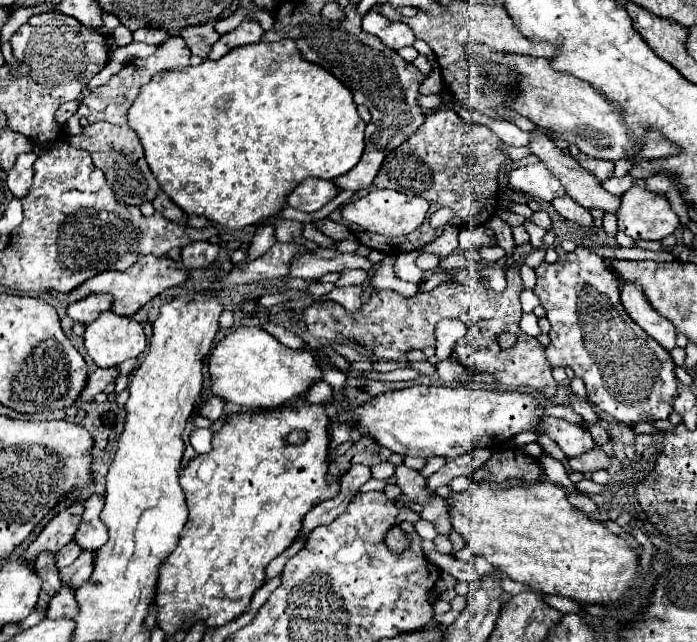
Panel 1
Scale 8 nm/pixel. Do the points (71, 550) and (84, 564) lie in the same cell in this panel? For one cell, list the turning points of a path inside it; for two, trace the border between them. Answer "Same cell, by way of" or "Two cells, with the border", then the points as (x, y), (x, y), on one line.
Two cells, with the border (60, 569), (72, 564), (72, 562), (74, 562), (74, 560), (76, 560), (76, 558), (78, 558), (78, 556), (82, 553), (82, 549)

